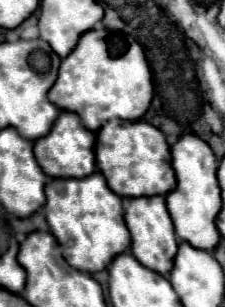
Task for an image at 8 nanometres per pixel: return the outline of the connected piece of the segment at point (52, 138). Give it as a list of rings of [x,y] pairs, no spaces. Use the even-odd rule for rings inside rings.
[[[61,112],[55,120],[51,132],[35,140],[35,158],[47,176],[89,176],[95,172],[95,134],[91,134],[79,120],[75,112]]]

